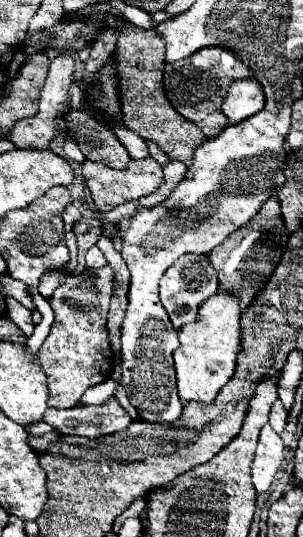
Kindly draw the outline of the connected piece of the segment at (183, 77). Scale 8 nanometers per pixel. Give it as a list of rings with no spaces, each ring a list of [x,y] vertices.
[[[205,48],[195,52],[195,56],[167,64],[163,72],[163,88],[171,106],[183,118],[197,124],[207,138],[213,138],[227,126],[227,116],[221,112],[221,104],[227,96],[229,84],[237,78],[247,78],[247,76],[251,76],[251,72],[231,50]]]

